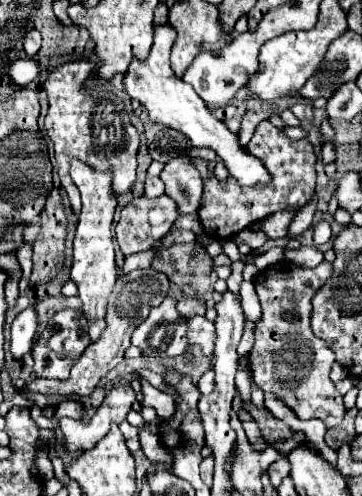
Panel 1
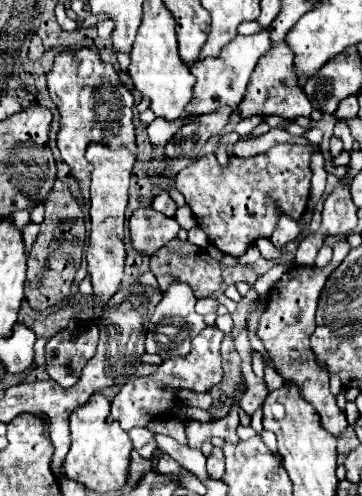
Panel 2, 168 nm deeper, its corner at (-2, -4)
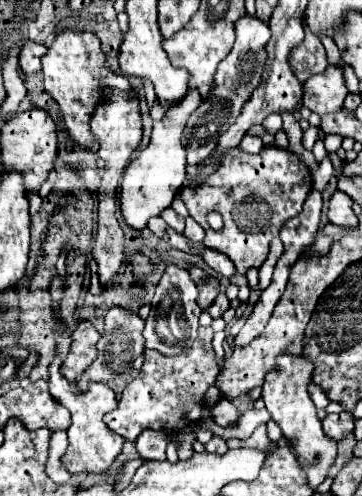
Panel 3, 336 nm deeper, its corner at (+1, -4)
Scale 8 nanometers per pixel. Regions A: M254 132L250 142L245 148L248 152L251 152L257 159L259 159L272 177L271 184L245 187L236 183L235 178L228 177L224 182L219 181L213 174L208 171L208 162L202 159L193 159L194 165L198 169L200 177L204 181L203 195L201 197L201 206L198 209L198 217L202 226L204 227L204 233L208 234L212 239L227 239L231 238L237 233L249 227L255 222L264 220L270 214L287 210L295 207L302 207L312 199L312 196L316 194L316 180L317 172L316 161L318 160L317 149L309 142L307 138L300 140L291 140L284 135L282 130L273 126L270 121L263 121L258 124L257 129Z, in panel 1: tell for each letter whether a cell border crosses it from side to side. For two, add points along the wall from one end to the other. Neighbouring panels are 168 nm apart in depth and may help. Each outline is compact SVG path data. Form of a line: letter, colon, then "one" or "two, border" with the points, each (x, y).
A: one

